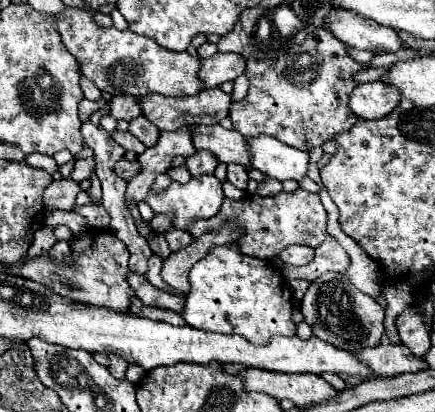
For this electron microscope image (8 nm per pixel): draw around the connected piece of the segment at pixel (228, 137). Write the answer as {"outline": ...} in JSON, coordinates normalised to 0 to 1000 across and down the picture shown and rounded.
{"outline":[[[444,303],[444,352],[453,367],[480,367],[508,396],[549,396],[577,405],[568,371],[568,337],[540,313],[513,313],[508,303]]]}

